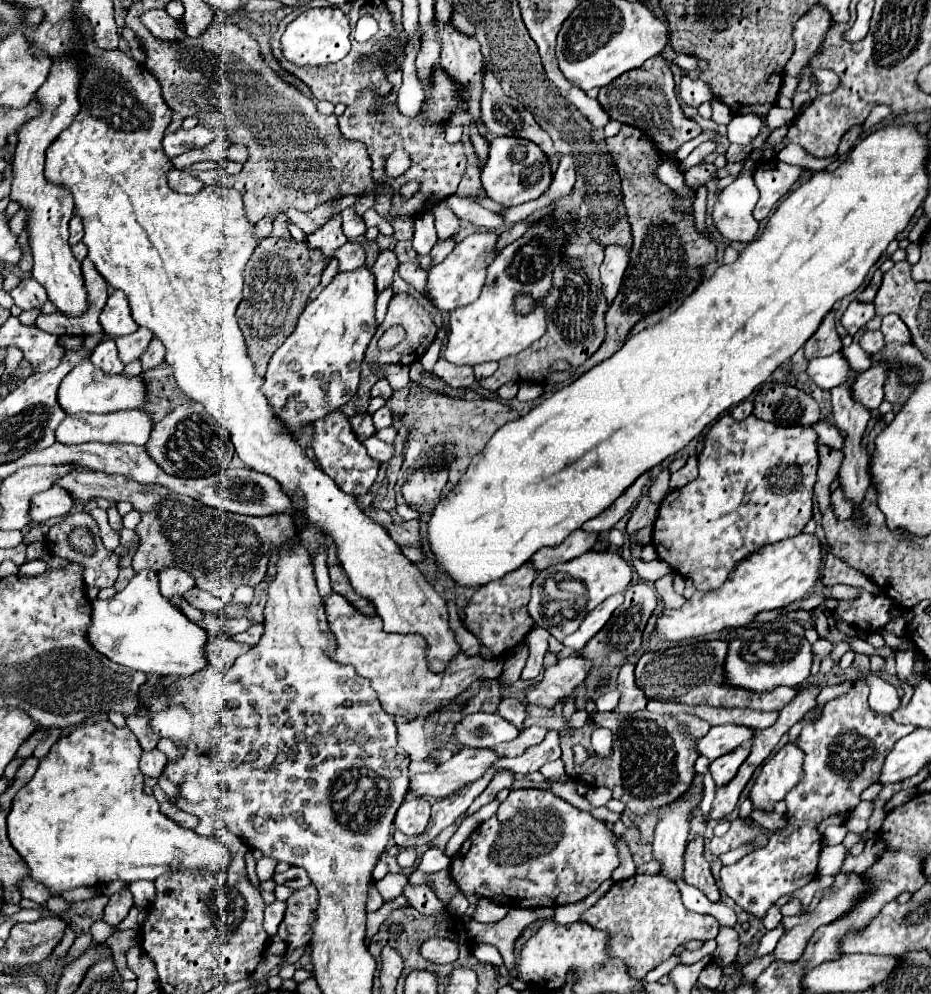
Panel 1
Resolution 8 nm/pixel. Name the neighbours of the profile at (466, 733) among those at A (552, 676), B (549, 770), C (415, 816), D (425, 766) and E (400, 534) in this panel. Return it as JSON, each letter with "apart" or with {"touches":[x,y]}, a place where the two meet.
{"A":"apart","B":"apart","C":"apart","D":"apart","E":"apart"}

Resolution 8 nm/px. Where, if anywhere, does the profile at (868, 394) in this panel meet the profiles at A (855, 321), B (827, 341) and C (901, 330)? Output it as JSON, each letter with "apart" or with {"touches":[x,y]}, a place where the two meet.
{"A":"apart","B":"apart","C":"apart"}

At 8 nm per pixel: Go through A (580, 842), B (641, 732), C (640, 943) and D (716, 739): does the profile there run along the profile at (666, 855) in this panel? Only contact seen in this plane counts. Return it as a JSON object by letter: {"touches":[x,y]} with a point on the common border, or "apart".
{"A":"apart","B":{"touches":[673,803]},"C":{"touches":[667,877]},"D":"apart"}

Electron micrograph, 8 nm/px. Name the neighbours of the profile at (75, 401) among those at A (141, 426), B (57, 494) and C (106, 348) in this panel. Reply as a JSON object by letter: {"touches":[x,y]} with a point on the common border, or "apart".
{"A":{"touches":[104,413]},"B":"apart","C":{"touches":[103,370]}}

